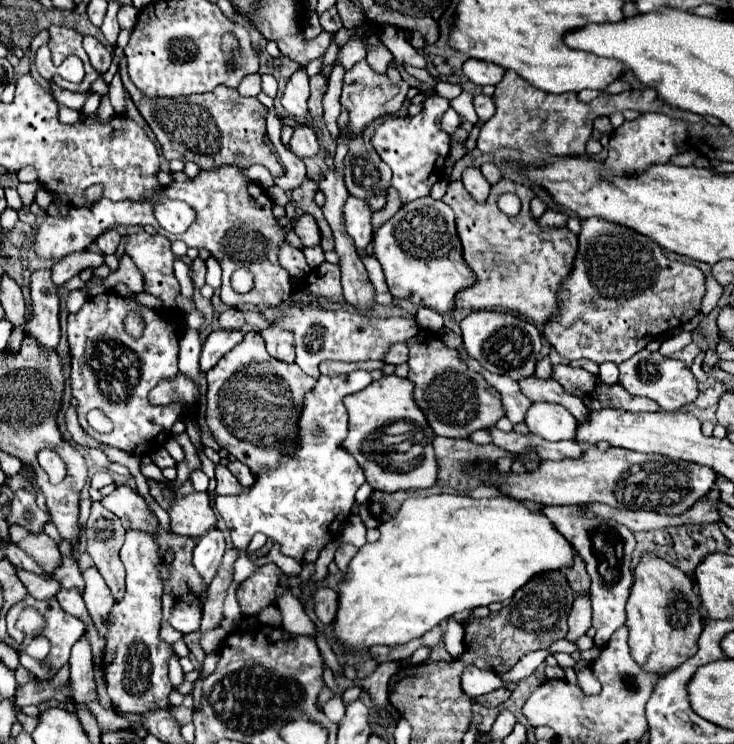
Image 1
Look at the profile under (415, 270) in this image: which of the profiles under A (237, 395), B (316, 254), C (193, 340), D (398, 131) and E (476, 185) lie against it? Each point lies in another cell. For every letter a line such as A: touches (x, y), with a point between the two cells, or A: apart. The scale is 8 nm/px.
A: apart
B: apart
C: apart
D: touches (415, 199)
E: apart

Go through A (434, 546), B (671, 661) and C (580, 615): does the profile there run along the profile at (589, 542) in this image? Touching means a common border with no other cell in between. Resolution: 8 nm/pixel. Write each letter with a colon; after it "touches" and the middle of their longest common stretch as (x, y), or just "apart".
A: touches (558, 531)
B: touches (627, 598)
C: touches (591, 610)

